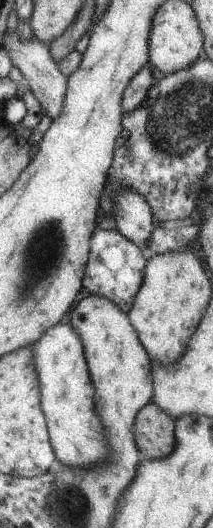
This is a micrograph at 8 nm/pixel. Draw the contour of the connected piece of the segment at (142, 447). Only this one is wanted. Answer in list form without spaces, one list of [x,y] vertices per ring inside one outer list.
[[[153,401],[146,402],[135,413],[132,431],[141,458],[163,458],[173,450],[173,419]]]

